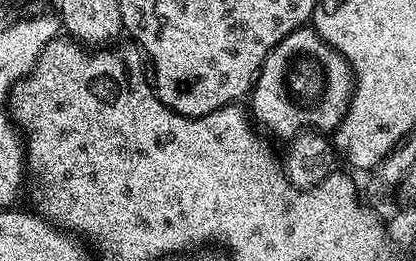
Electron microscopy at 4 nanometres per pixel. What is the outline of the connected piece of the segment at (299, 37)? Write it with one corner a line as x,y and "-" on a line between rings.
300,28
289,32
289,36
285,36
263,61
249,95
249,110
254,121
260,127
264,126
264,131
272,130
284,140
290,140
300,130
308,128
334,132
349,108
354,89
355,79
341,52
329,45
314,28

